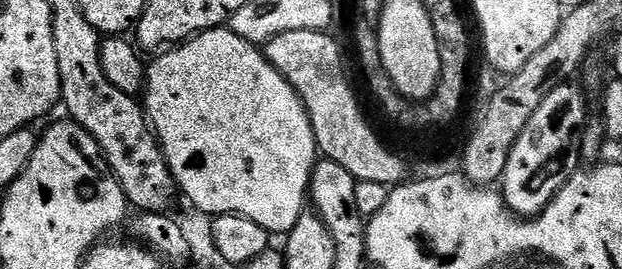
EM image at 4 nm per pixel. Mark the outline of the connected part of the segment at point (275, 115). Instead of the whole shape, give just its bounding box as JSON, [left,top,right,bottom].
[143,28,319,235]

